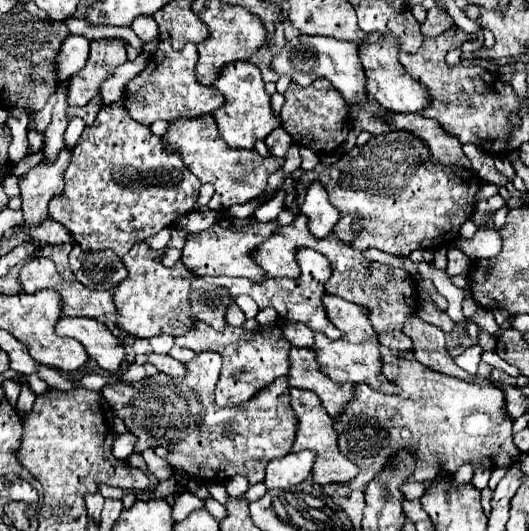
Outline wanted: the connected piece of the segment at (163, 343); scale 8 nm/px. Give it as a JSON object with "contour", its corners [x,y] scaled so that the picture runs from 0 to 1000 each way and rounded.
{"contour":[[[308,631],[289,635],[285,650],[289,650],[293,665],[319,665],[323,653],[327,653],[327,635],[308,635]]]}

